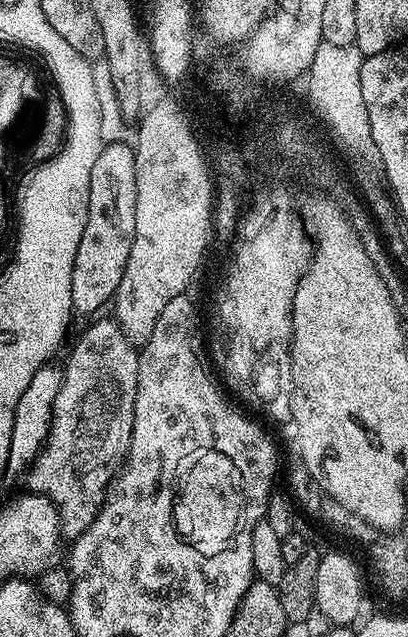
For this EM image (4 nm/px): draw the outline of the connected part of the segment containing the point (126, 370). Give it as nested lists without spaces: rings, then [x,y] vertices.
[[[114,318],[98,319],[91,321],[96,323],[91,323],[84,329],[83,336],[76,341],[67,363],[62,364],[63,380],[61,389],[57,389],[57,397],[53,401],[47,446],[40,451],[34,463],[25,472],[26,490],[44,495],[49,501],[53,501],[61,516],[61,526],[71,537],[85,533],[85,529],[93,525],[103,500],[127,457],[133,433],[139,351],[136,344],[129,342],[125,337]]]

